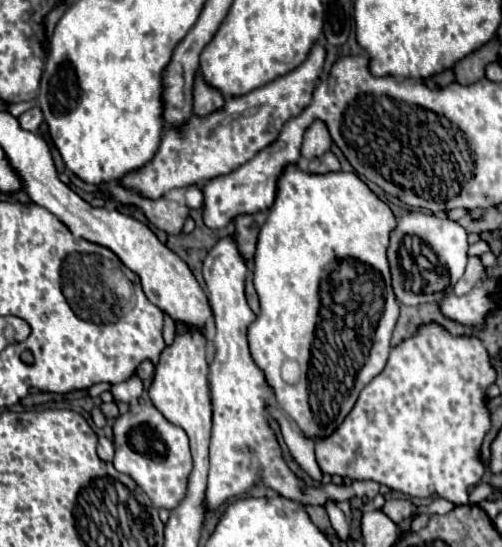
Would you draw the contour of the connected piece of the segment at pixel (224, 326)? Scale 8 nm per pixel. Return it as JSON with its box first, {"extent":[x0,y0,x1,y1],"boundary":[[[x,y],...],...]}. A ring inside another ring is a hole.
{"extent":[203,235,379,509],"boundary":[[[235,235],[219,239],[203,261],[203,277],[209,291],[209,303],[215,317],[215,355],[209,367],[211,403],[213,403],[213,433],[211,433],[211,467],[207,485],[207,507],[217,509],[229,497],[245,493],[257,483],[265,483],[279,495],[311,505],[323,505],[327,499],[345,501],[351,497],[373,499],[379,493],[375,481],[353,481],[347,485],[321,485],[317,489],[303,489],[295,473],[289,471],[281,457],[281,449],[267,425],[265,405],[271,389],[265,385],[263,371],[251,359],[247,347],[247,327],[255,319],[245,299],[245,277],[249,273],[247,259],[237,247]]]}

